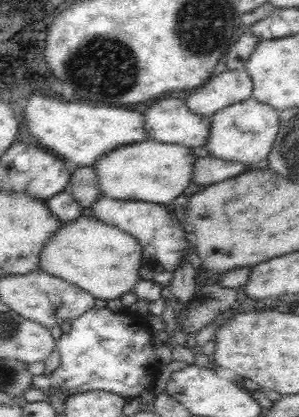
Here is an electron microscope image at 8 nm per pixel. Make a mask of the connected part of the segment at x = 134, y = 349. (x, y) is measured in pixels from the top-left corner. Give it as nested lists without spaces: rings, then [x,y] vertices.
[[[93,306],[71,321],[71,328],[57,342],[60,365],[50,376],[34,375],[32,384],[48,394],[51,388],[57,388],[69,396],[101,390],[125,398],[137,397],[153,383],[161,365],[160,356],[151,344],[153,330],[153,325],[145,327],[132,321],[129,313]]]

